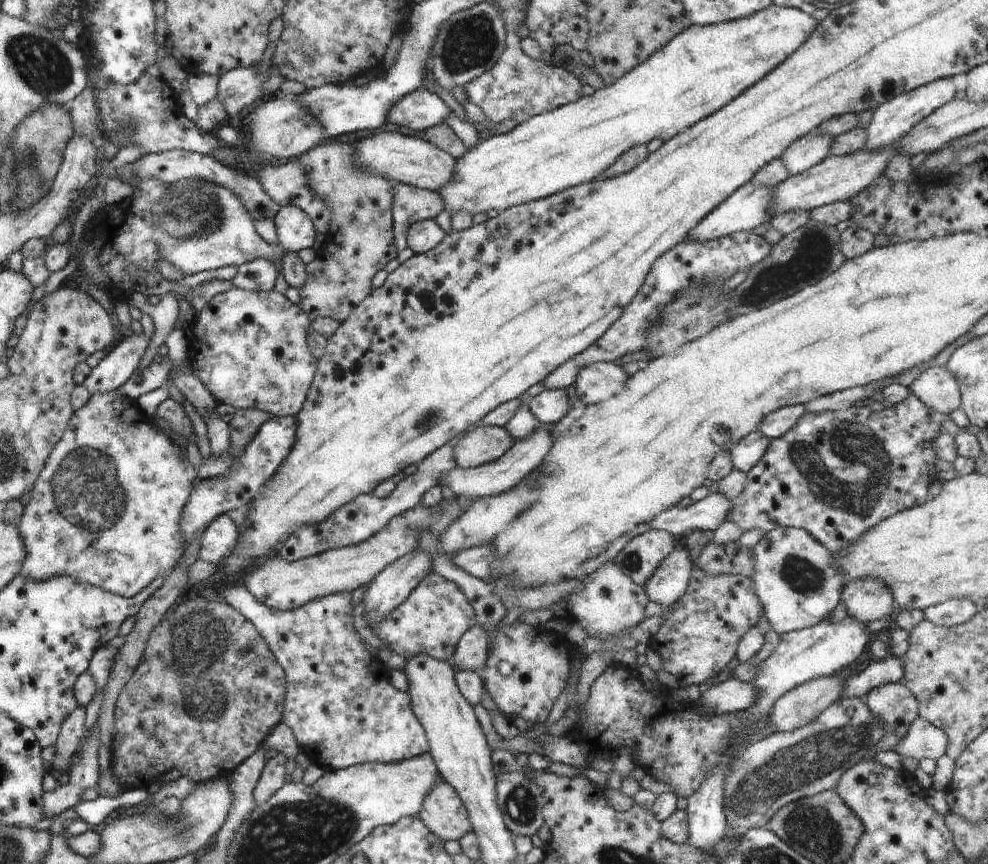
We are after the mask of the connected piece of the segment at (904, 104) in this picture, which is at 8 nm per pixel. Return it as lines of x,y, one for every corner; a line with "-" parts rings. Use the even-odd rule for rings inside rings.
953,78
938,79
919,86
910,92
903,92
891,98
883,105
878,106
876,110
873,110
872,120
866,129
867,139
863,150
873,151
892,144
912,129
925,116
928,116
943,104
954,99
957,93
957,86

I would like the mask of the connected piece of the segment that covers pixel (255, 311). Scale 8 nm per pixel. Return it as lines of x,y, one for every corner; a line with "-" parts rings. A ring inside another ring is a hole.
232,289
216,294
197,314
190,328
184,330
188,336
187,358
192,374
203,382
220,403
234,408
259,408
275,417
294,417
305,406
314,372
316,358
312,364
312,352
308,346
309,315
286,295
272,291
247,291

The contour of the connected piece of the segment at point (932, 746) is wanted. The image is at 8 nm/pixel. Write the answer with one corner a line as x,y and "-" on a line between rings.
918,716
909,726
905,737
897,744
895,752
903,758
934,759
935,761
945,754
947,736
926,719

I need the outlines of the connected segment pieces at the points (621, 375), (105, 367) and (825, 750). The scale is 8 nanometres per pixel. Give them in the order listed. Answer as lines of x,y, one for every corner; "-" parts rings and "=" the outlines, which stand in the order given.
609,362
584,365
577,374
574,389
585,406
611,399
624,386
629,376
625,370
=
132,333
121,338
118,346
111,348
102,360
91,370
83,385
91,392
102,393
119,389
135,374
140,359
150,343
145,333
=
848,697
827,706
812,722
791,731
776,731
770,736
743,747
727,772
724,785
724,812
732,829
745,833
754,827
765,827
783,806
802,797
835,788
839,778
854,764
872,755
883,737
884,725
874,716
864,699

